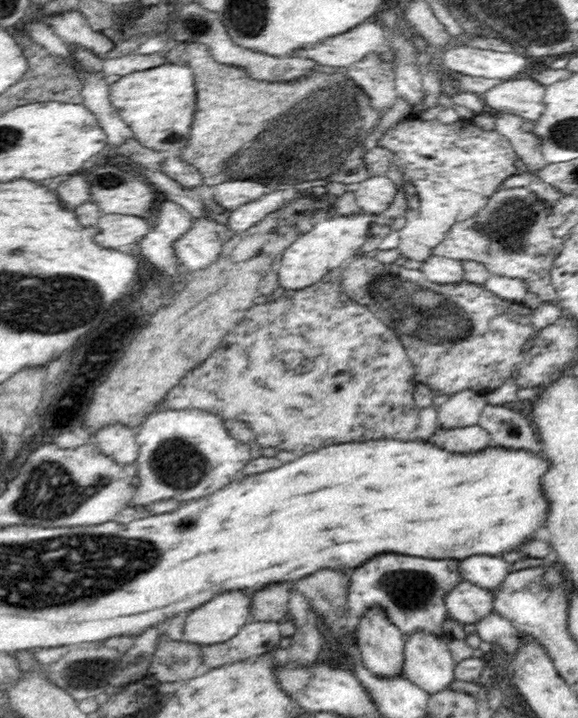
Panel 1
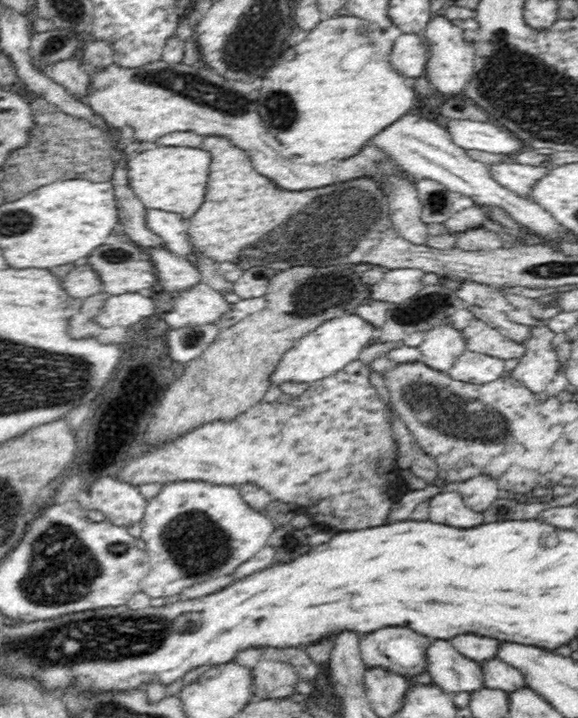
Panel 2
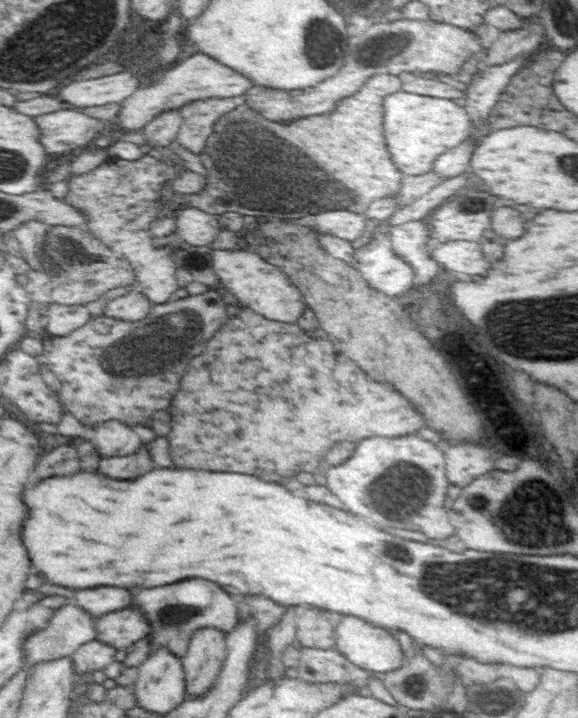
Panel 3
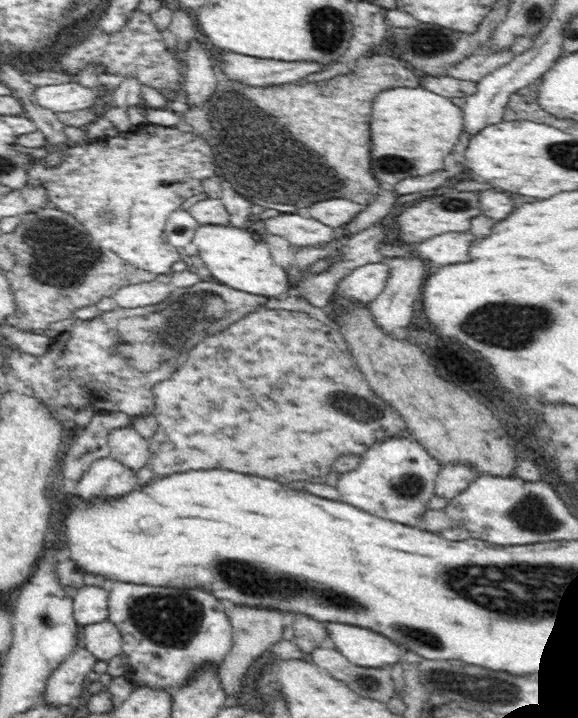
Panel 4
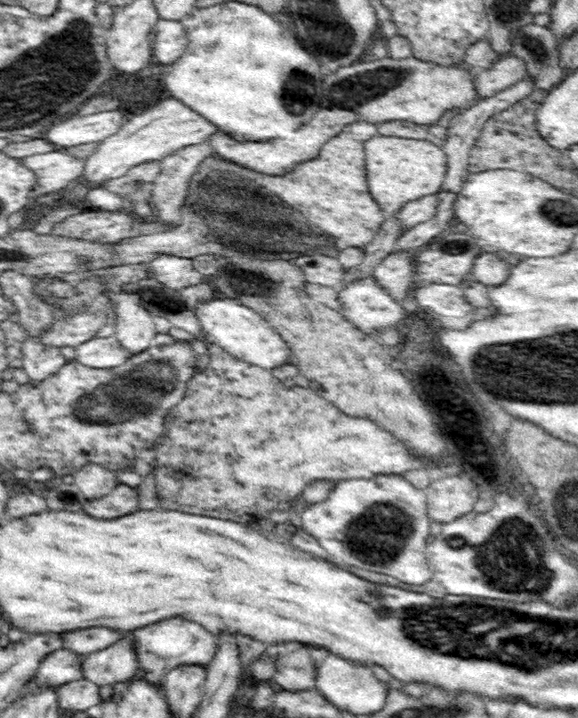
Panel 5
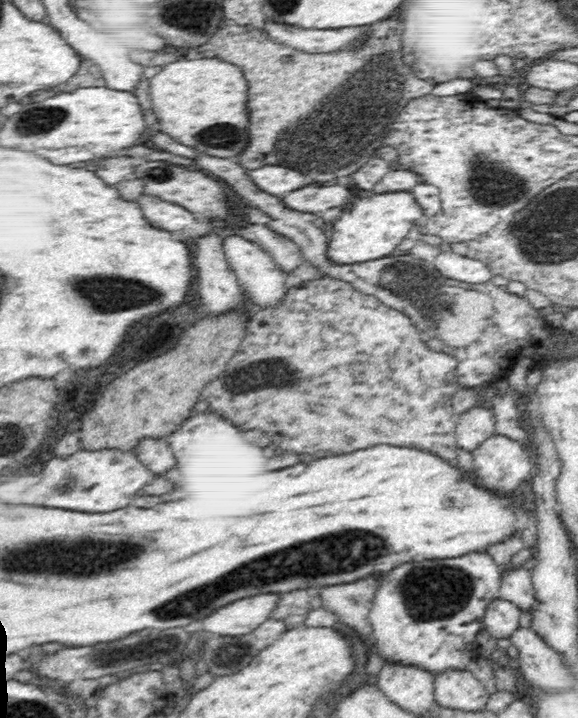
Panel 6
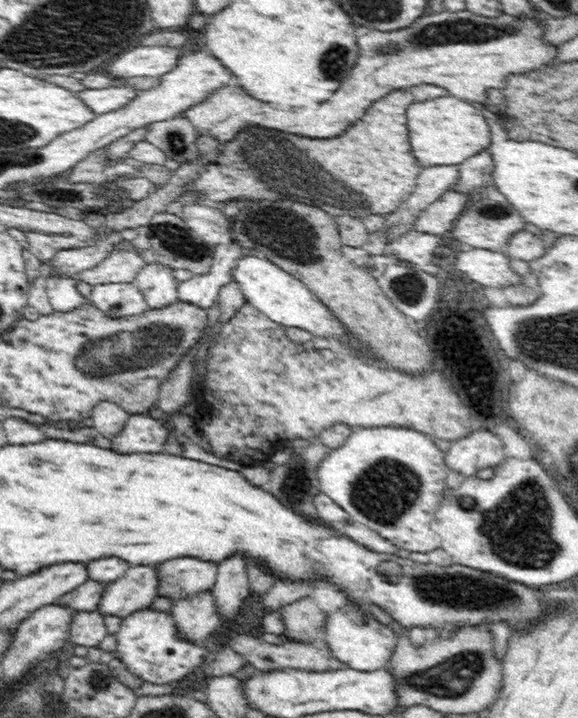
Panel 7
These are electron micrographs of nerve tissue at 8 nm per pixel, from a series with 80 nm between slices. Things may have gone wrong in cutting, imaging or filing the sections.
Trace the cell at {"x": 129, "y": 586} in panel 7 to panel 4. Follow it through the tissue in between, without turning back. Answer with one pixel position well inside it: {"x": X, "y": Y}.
{"x": 104, "y": 641}

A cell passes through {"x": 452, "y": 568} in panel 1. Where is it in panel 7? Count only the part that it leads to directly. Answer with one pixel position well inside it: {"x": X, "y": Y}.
{"x": 185, "y": 577}

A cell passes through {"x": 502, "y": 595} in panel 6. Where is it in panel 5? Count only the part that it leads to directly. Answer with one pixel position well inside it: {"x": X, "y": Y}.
{"x": 84, "y": 641}

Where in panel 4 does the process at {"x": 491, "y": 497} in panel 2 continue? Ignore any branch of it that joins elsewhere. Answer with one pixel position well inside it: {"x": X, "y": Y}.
{"x": 126, "y": 445}

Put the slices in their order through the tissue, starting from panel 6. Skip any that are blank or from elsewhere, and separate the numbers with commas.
6, 4, 1, 3, 5, 2, 7

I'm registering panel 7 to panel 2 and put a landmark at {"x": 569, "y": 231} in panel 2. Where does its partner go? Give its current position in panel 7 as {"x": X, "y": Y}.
{"x": 40, "y": 152}

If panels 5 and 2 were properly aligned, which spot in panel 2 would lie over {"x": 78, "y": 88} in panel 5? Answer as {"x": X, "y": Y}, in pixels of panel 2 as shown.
{"x": 499, "y": 100}

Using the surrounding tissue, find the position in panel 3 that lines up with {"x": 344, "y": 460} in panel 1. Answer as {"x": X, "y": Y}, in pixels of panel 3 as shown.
{"x": 236, "y": 488}

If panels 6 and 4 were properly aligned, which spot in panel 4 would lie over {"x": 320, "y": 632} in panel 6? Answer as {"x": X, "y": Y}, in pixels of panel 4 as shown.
{"x": 280, "y": 659}

